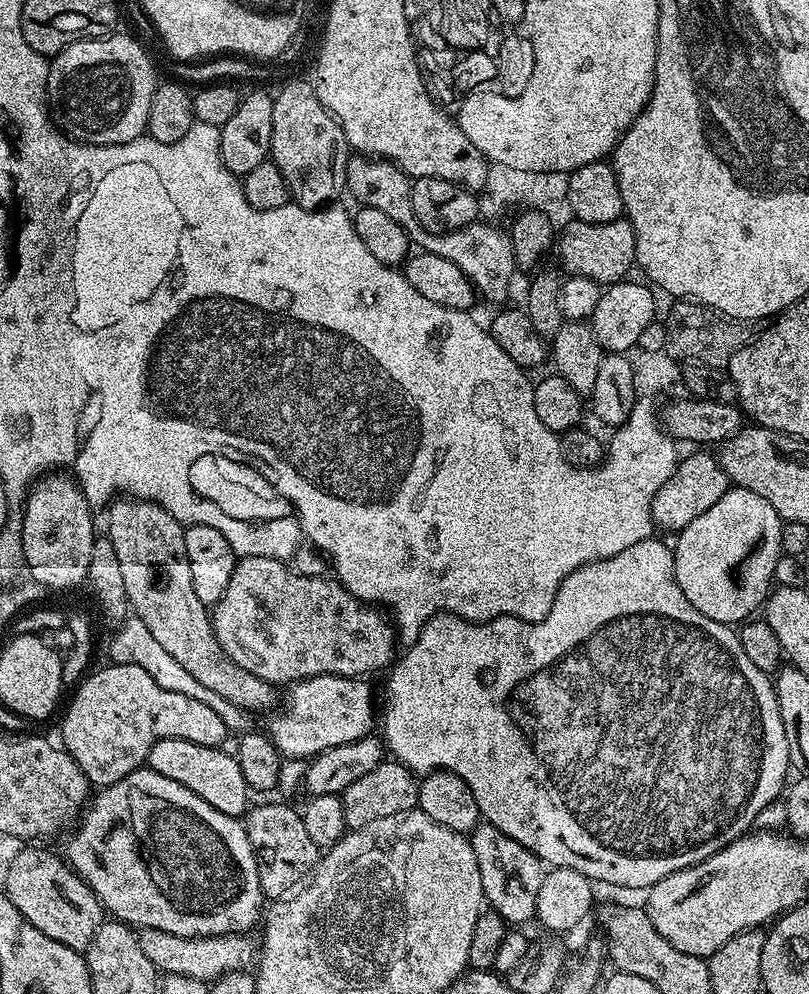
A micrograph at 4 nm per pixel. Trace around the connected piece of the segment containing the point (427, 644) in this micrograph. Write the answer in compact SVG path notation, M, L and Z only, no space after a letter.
M649 538L642 542L634 542L634 546L626 546L626 550L622 550L622 554L614 554L614 558L596 560L593 564L584 564L578 570L574 570L574 574L570 574L562 582L562 586L554 598L554 606L550 606L550 614L546 614L546 618L537 624L531 624L513 616L499 616L493 620L475 624L473 620L463 620L452 612L437 612L426 622L426 626L420 632L420 637L413 644L407 645L405 652L408 653L405 656L403 653L391 665L390 671L387 673L387 676L389 675L388 685L384 688L384 704L382 700L384 747L395 759L405 764L413 774L427 774L441 770L458 774L458 778L462 778L462 782L466 782L466 786L470 786L470 794L474 794L474 798L478 802L481 817L498 830L502 830L502 834L514 838L514 842L526 846L526 850L539 856L545 865L578 870L582 874L586 874L588 879L593 882L601 880L602 883L613 884L616 888L641 888L641 890L651 888L653 884L657 884L662 878L666 878L678 870L689 868L710 858L715 852L722 850L739 836L745 835L753 827L751 824L759 818L760 812L766 811L779 796L781 799L786 788L786 781L789 779L788 772L790 773L786 730L782 726L782 714L778 710L776 689L769 673L758 670L758 666L754 666L754 662L750 662L750 658L746 658L735 627L722 622L714 622L714 618L706 618L706 614L698 614L698 610L694 610L694 606L690 606L690 602L686 602L686 594L682 594L682 586L678 586L676 581L673 549L669 545L667 548L662 541L656 539Z

